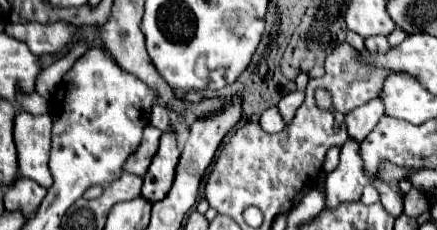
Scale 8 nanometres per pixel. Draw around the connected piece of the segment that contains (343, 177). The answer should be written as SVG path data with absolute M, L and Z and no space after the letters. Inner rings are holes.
M347 139L347 143L341 149L341 161L337 169L327 175L323 187L325 209L335 209L341 203L357 201L367 183L369 181L363 175L363 163L359 161L359 145Z

